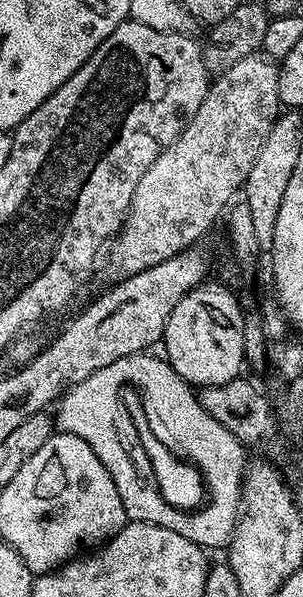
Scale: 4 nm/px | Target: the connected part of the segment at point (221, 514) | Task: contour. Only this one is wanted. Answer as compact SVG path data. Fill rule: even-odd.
M149 351L127 355L123 359L115 359L115 363L108 364L100 371L95 371L95 375L87 375L83 383L73 386L60 398L56 406L57 413L55 412L56 428L63 433L79 435L79 439L83 439L83 443L87 443L87 447L99 455L99 463L103 463L103 467L107 467L107 475L115 479L115 491L119 491L119 499L129 521L167 527L167 531L175 531L183 535L183 539L191 539L209 551L220 545L221 548L228 546L229 535L239 516L239 506L235 504L235 483L242 481L235 481L235 477L241 477L237 474L237 465L239 459L247 459L246 446L235 439L235 435L231 435L231 431L227 431L219 419L211 419L211 415L203 411L194 386L182 379L169 366L168 360L160 356L152 357L153 355ZM121 381L133 381L140 385L143 411L150 428L157 431L157 435L167 441L170 448L197 461L205 470L215 497L209 511L203 513L199 511L199 506L193 508L196 513L201 513L195 517L195 521L187 521L181 515L185 510L181 505L167 503L159 481L153 482L151 469L145 465L141 455L141 445L137 445L133 438L132 428L127 427L123 409L125 397L117 399L117 385ZM201 517L205 517L205 521L201 521Z

